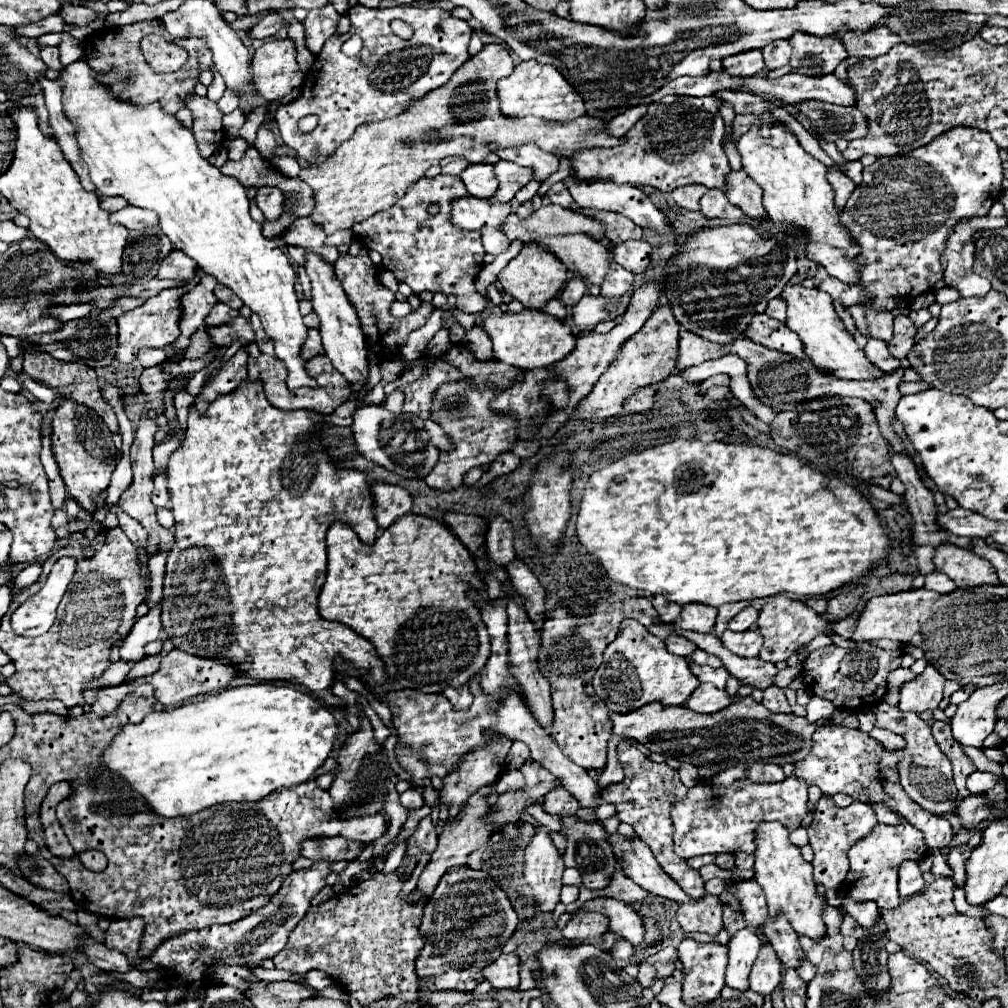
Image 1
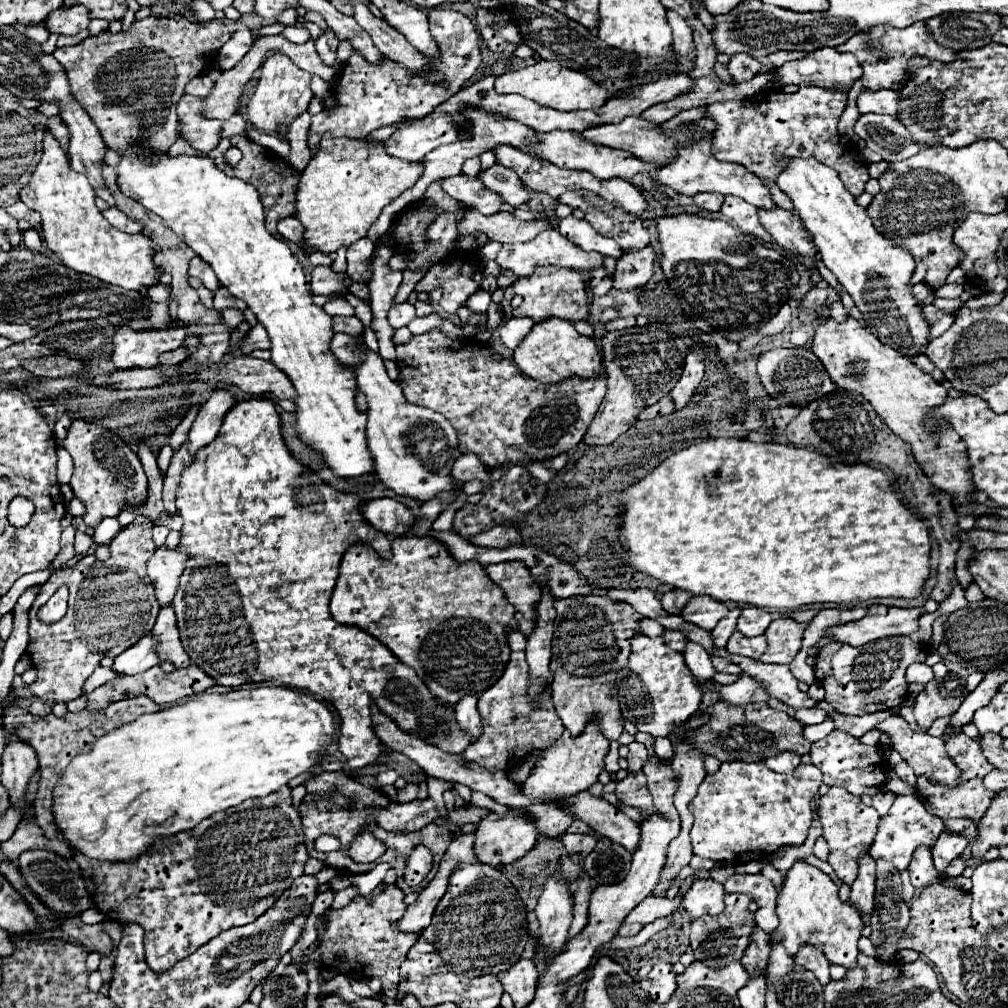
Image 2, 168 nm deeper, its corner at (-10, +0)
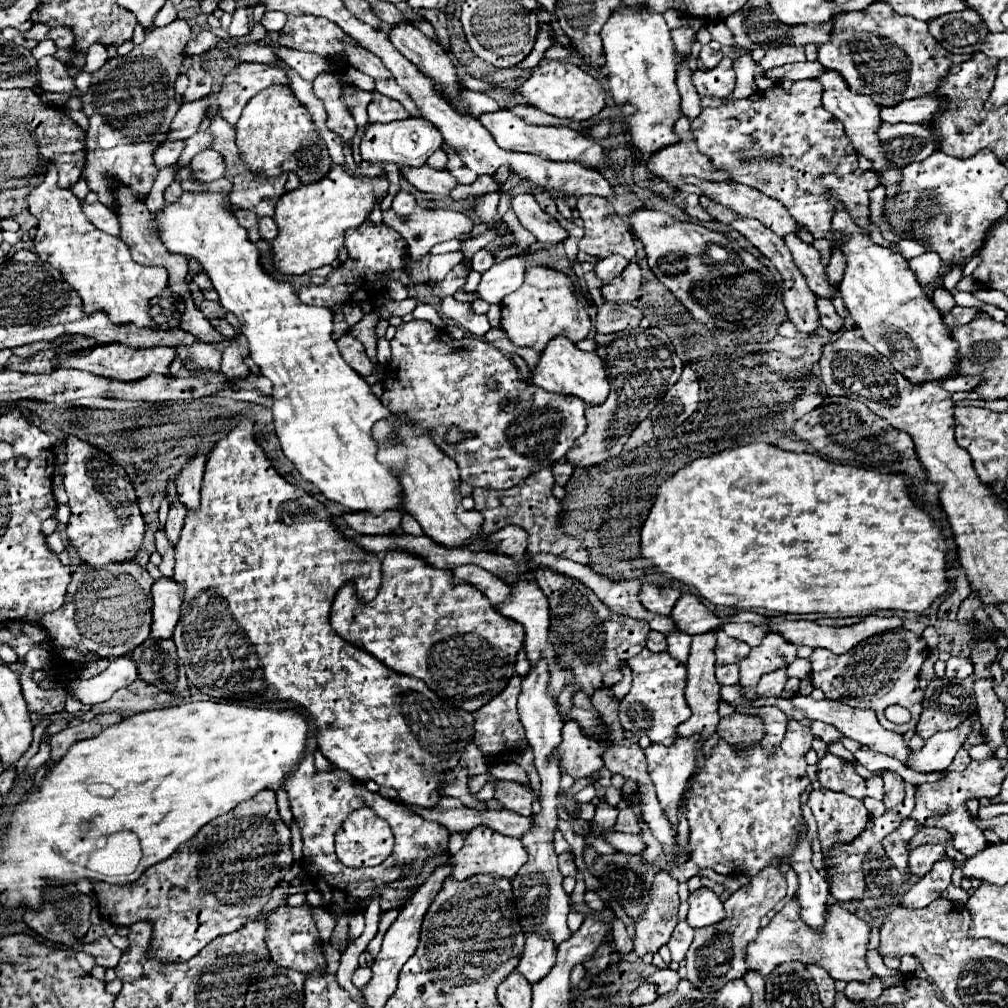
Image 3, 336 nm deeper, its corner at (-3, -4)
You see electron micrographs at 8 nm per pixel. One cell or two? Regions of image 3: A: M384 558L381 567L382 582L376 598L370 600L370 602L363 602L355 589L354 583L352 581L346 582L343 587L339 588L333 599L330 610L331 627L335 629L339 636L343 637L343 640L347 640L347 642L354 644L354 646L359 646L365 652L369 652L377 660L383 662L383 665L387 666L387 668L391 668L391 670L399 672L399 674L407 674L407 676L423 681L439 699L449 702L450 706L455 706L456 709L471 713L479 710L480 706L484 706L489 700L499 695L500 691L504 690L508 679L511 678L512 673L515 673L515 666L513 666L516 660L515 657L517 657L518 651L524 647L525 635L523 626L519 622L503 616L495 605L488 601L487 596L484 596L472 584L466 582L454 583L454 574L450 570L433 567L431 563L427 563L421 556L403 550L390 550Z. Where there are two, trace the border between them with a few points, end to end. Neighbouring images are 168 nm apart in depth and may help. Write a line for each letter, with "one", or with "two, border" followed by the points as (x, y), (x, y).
A: one

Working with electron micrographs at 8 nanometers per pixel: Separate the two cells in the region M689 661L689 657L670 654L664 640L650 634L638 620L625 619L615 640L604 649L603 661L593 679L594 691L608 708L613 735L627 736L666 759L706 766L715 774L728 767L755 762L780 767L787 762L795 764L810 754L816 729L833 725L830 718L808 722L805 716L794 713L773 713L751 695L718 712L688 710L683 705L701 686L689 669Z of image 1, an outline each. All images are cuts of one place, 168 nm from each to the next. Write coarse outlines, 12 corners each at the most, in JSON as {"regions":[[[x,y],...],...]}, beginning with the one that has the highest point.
{"regions":[[[638,620],[594,674],[608,711],[684,705],[701,686]],[[751,695],[609,711],[613,735],[718,773],[804,760],[816,729]]]}

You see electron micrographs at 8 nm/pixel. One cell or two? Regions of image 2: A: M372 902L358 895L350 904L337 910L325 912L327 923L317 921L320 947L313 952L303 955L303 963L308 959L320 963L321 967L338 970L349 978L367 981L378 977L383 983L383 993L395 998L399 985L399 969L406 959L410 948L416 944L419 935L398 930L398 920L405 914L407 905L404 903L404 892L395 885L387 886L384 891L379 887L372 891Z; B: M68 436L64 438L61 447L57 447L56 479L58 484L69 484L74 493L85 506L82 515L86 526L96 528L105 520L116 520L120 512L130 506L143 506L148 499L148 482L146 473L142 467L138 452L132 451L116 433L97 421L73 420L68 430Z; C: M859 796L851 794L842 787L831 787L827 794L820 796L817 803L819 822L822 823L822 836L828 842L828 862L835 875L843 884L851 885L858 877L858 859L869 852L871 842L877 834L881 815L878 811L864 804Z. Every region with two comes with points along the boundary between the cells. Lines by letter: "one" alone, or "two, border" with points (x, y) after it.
A: one
B: two, border (61, 447), (67, 451), (73, 462), (73, 472), (69, 483)
C: one

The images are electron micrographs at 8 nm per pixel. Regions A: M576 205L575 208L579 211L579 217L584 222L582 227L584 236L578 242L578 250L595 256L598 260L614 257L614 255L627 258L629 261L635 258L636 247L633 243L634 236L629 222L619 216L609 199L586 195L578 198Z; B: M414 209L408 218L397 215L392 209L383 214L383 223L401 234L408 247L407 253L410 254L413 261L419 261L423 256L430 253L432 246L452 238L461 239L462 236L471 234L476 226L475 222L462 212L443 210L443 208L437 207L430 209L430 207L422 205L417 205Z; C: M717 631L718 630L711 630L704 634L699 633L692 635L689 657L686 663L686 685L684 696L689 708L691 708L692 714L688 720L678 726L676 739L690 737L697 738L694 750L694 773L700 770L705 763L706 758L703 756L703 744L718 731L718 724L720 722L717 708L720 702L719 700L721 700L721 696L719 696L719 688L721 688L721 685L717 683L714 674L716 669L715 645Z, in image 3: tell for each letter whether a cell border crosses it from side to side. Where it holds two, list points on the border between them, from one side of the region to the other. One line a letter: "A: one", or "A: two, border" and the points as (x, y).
A: one
B: one
C: one

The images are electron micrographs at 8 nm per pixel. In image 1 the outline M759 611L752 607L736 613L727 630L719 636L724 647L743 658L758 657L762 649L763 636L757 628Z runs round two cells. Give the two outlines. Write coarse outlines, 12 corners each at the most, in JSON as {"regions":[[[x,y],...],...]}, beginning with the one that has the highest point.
{"regions":[[[752,607],[736,613],[728,630],[741,632],[757,623],[759,611]],[[757,623],[741,632],[727,629],[719,638],[743,658],[758,657],[763,636]]]}

